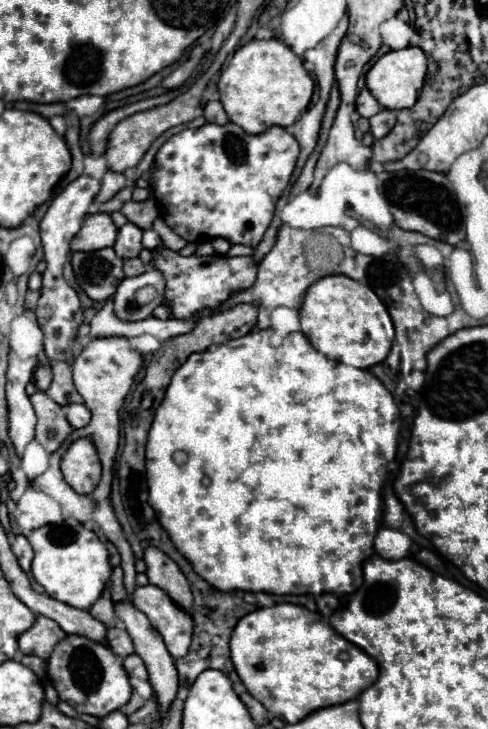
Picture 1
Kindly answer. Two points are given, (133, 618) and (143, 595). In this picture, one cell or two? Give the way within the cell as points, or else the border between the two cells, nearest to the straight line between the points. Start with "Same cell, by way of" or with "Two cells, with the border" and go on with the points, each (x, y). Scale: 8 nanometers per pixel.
Two cells, with the border (130, 600), (138, 610), (146, 614), (152, 626), (164, 639), (170, 656), (175, 659)

